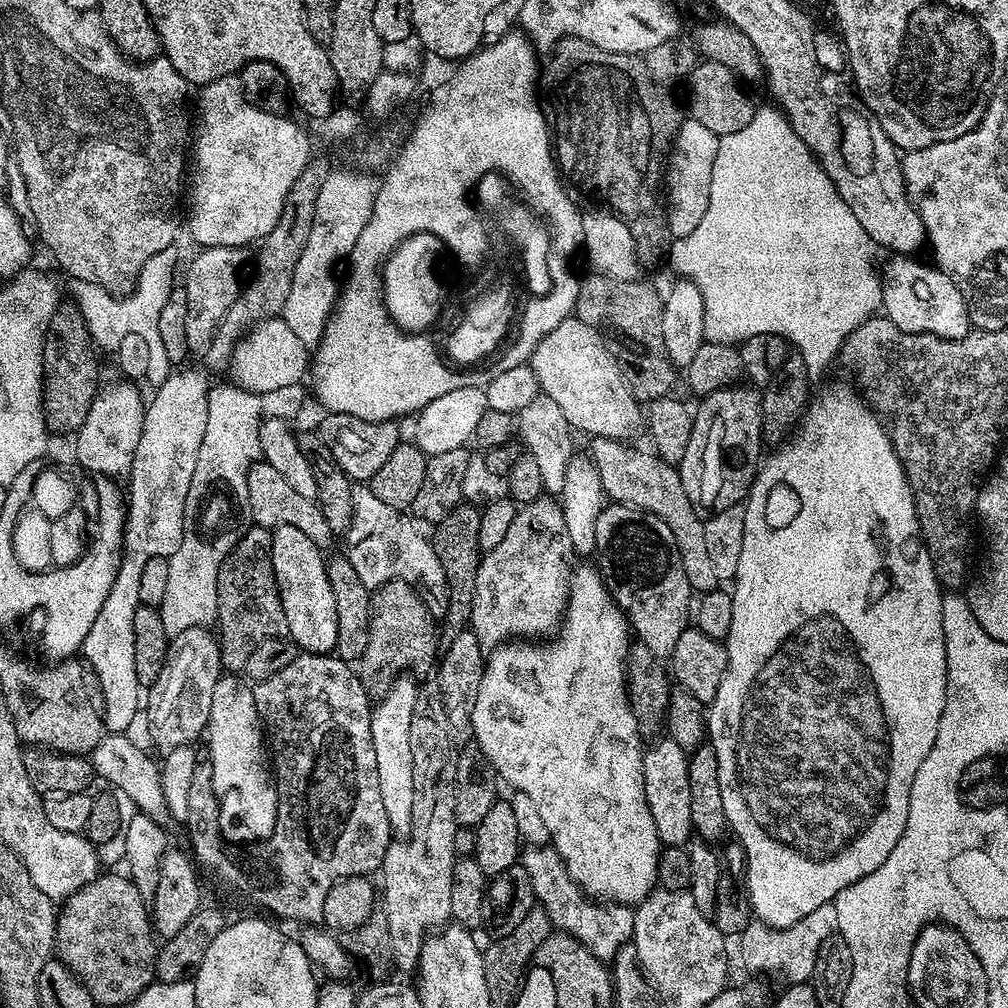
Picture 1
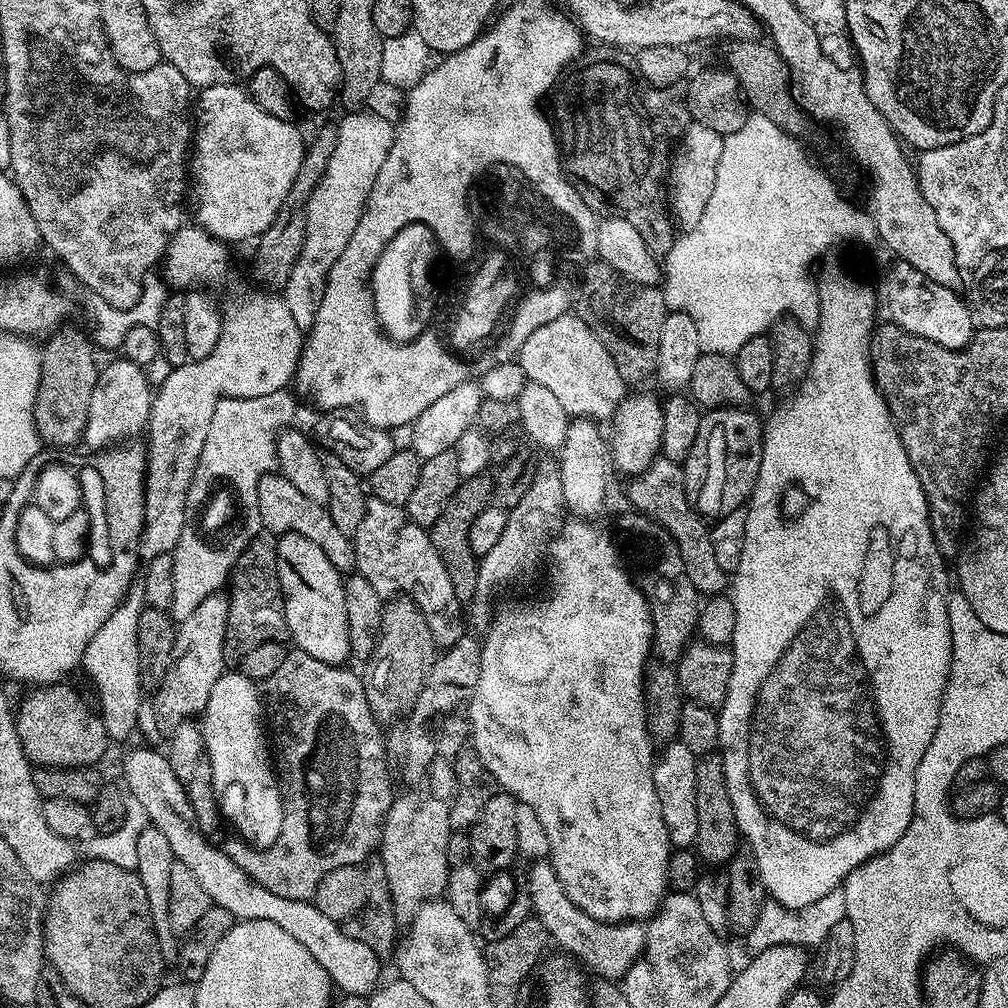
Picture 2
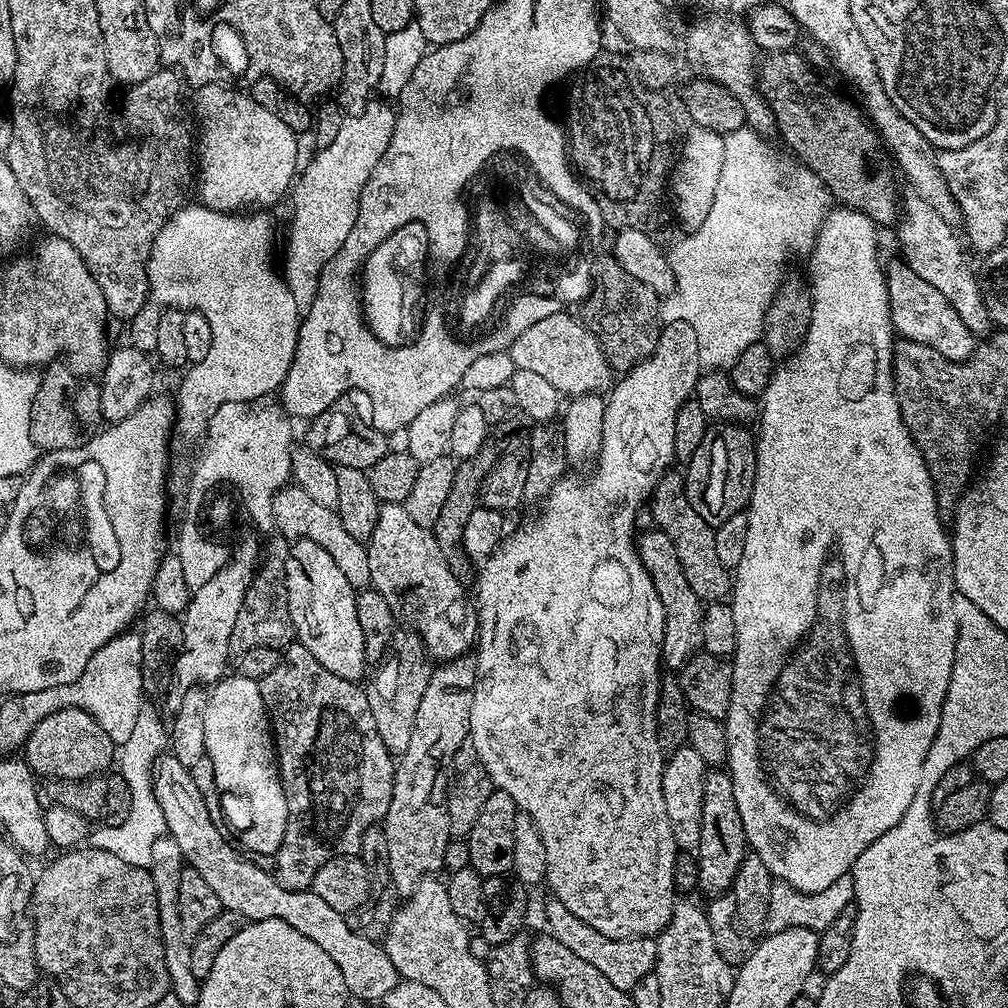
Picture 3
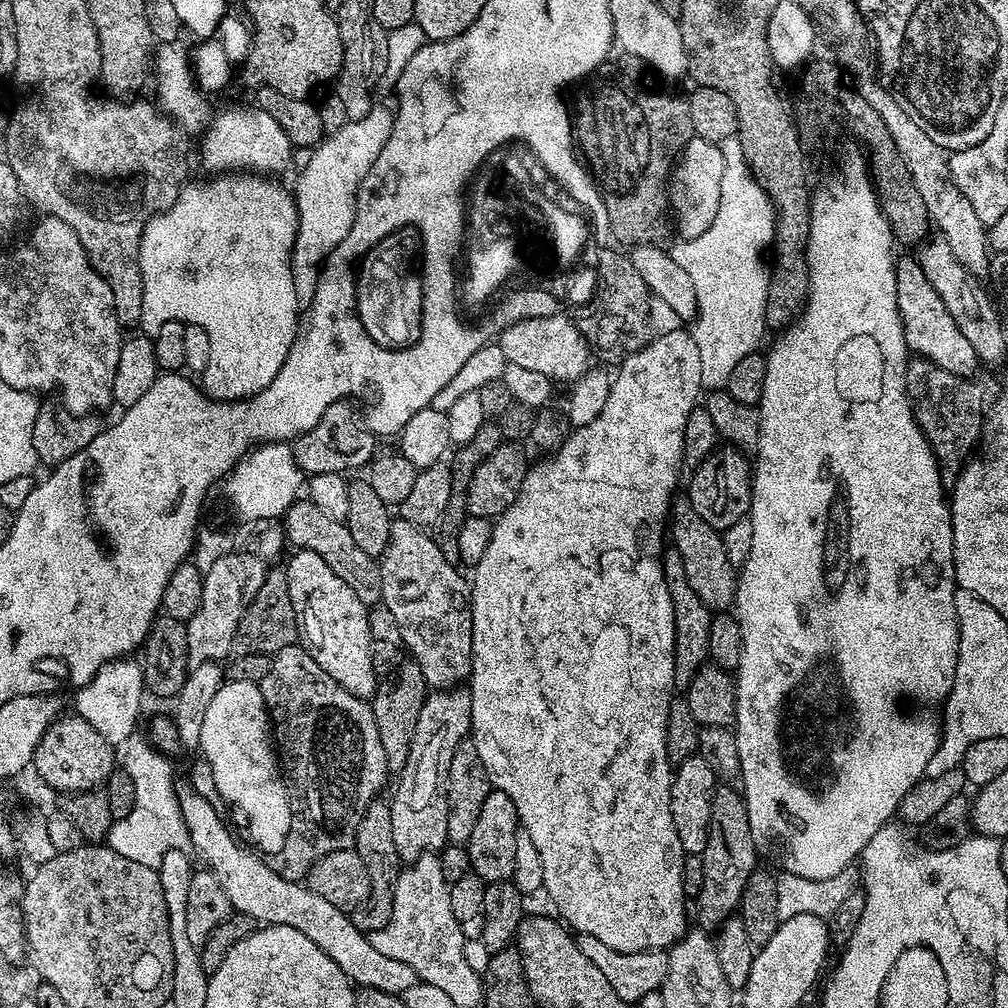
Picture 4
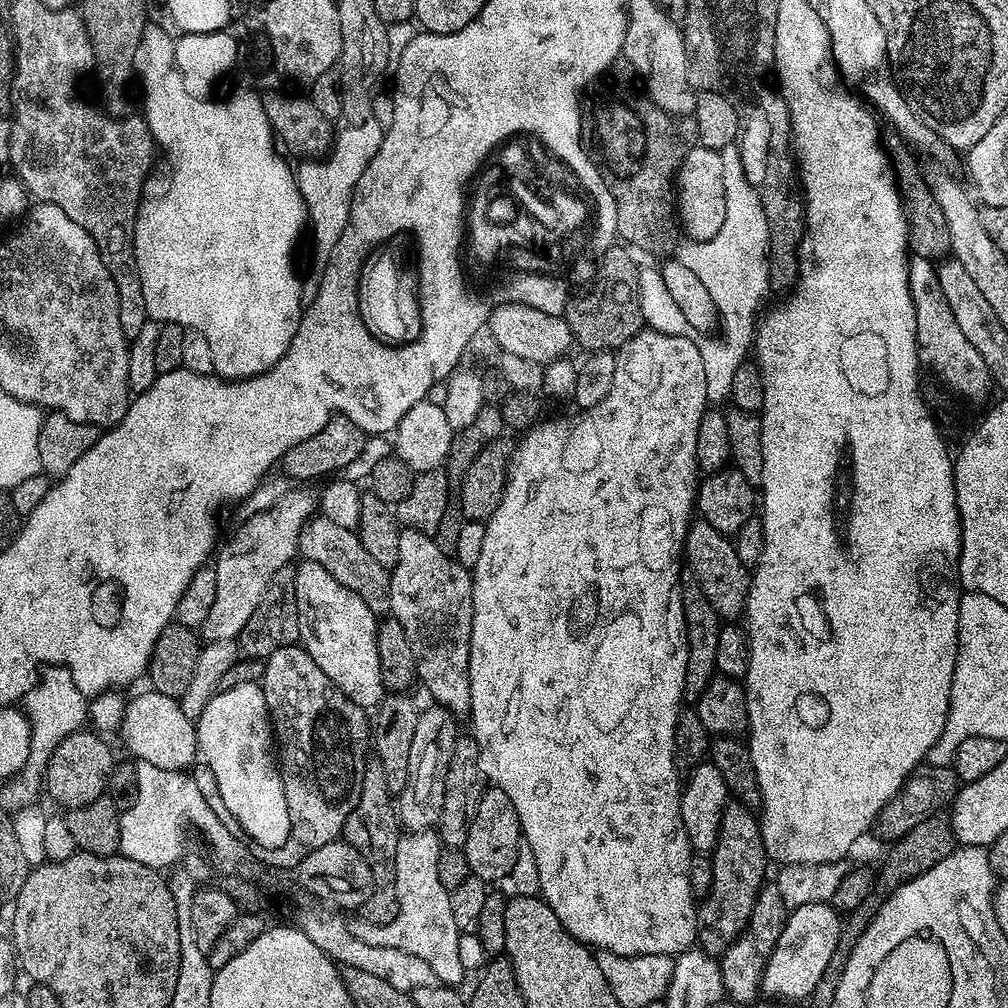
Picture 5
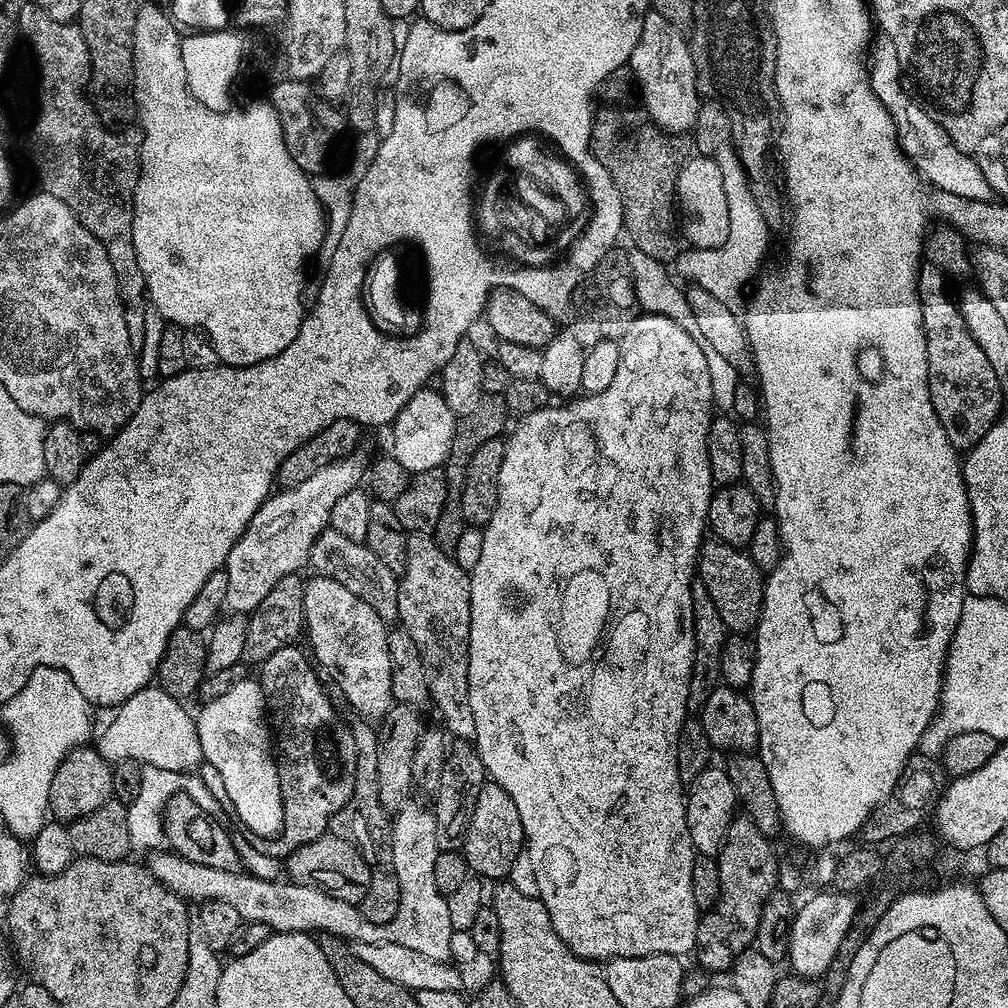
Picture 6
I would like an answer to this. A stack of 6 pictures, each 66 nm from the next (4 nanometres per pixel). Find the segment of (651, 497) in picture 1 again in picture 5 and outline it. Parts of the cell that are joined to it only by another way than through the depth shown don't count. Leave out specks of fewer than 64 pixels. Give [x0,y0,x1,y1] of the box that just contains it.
[683,518,750,622]

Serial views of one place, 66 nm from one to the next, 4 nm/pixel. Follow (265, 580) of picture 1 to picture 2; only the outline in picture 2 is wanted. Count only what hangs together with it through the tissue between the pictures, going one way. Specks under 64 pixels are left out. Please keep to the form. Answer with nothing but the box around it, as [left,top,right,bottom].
[224,530,289,665]

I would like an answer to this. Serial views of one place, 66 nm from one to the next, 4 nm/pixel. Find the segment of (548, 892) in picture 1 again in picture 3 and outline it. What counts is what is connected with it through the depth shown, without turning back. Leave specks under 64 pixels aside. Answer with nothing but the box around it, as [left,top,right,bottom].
[544,898,655,993]

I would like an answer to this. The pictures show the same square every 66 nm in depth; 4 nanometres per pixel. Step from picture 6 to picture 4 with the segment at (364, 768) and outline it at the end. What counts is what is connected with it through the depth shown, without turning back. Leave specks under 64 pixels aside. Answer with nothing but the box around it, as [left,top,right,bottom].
[350,798,402,934]

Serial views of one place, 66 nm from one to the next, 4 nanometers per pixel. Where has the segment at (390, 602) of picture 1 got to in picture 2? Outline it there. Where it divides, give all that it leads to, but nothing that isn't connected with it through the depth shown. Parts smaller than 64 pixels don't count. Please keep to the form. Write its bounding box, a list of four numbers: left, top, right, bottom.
[366,598,438,726]

